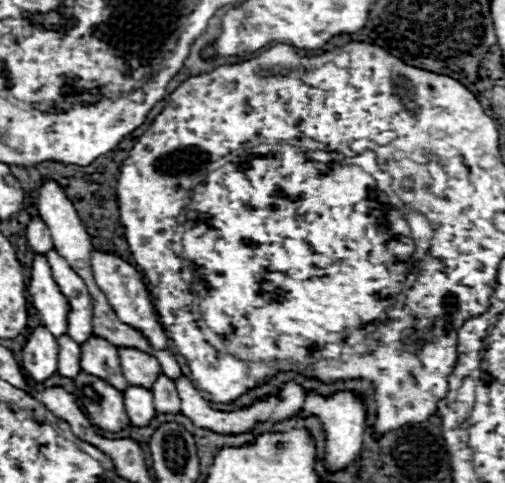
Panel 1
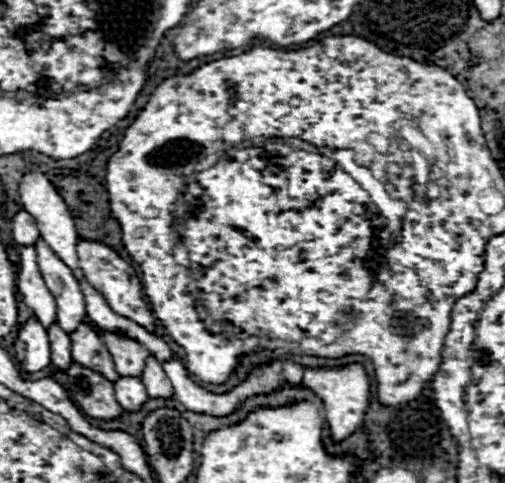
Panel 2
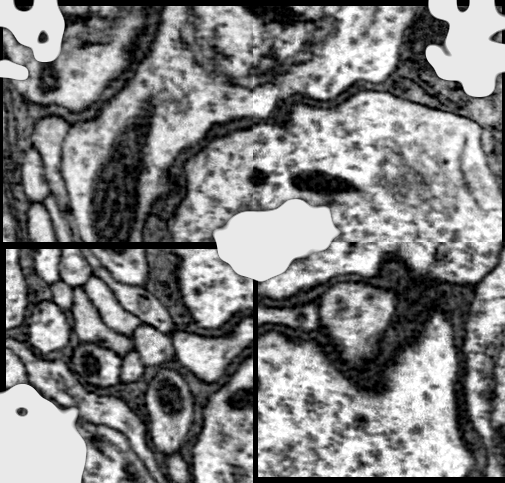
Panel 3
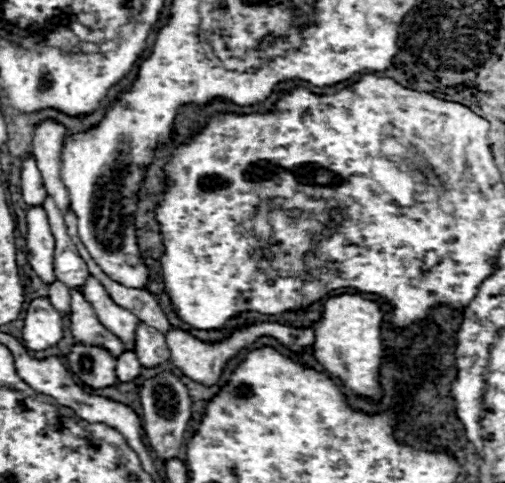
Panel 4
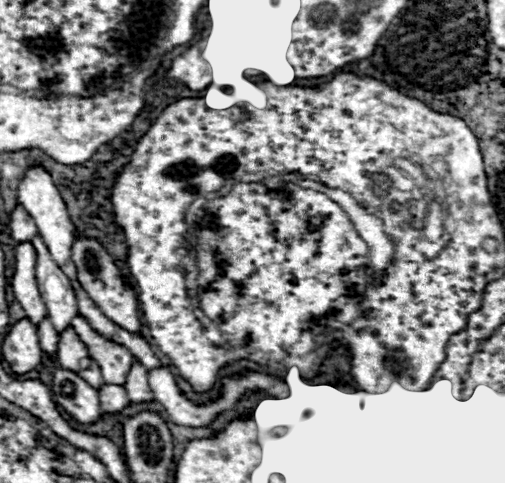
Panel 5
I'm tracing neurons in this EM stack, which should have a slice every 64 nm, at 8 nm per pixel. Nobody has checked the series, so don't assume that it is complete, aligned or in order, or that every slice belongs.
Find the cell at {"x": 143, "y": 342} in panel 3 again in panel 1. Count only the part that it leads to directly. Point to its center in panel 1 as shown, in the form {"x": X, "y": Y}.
{"x": 166, "y": 400}

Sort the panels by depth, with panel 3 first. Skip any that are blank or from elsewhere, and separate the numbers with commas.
3, 4, 5, 2, 1

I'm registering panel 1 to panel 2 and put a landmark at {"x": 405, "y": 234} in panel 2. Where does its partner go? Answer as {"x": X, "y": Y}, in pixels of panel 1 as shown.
{"x": 417, "y": 249}

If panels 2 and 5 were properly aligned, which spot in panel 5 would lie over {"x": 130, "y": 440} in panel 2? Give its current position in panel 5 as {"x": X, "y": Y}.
{"x": 111, "y": 454}

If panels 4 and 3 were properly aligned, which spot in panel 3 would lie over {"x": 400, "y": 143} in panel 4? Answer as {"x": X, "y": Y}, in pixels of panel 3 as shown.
{"x": 396, "y": 148}

